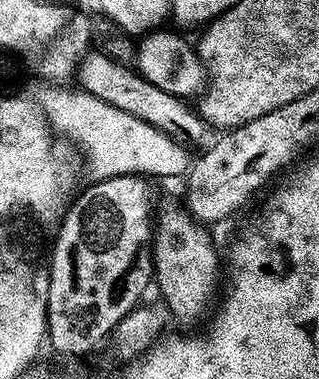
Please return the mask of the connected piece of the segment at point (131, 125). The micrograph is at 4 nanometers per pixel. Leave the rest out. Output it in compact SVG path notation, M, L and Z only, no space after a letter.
M47 91L38 96L37 102L56 132L71 131L72 137L79 139L79 147L87 158L87 175L91 183L100 183L102 179L118 175L160 175L163 179L170 175L183 177L191 166L193 155L187 152L190 150L184 144L141 121L141 117L125 113L125 109L96 102L95 111L82 111L74 107L75 95L71 91Z

